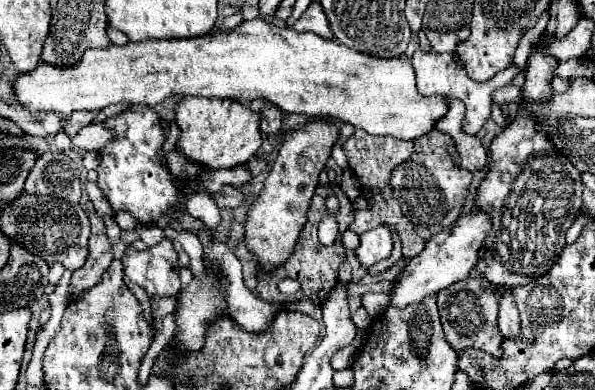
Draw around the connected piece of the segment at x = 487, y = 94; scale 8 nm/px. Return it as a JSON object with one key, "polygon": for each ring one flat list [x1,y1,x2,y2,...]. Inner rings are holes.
{"polygon":[[417,49,411,57,411,63,415,67,415,75,417,75,417,87,419,87,419,93,423,95,447,95,447,97,455,97,459,101,463,101,466,107,466,114,462,122,462,128,465,133,469,135,477,135,479,129,483,127,483,123,491,117,491,93,493,89,497,87,503,87,507,83,513,81,513,77,519,73,519,67,517,65,511,65,507,67,505,71,497,73,491,81,487,83,475,83,469,79,469,75,465,73,465,67,461,65,459,57,455,53,437,53,437,51,423,51,423,49]]}

